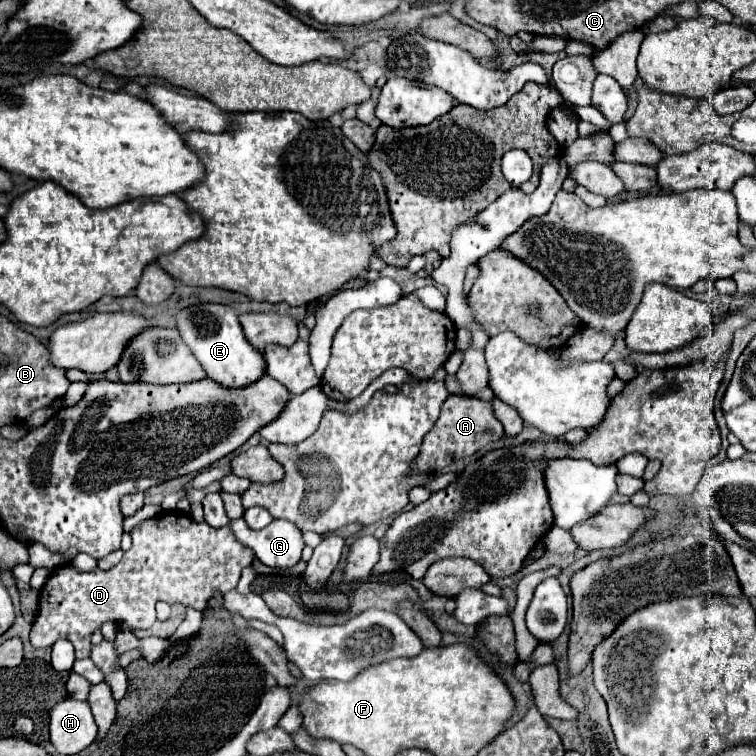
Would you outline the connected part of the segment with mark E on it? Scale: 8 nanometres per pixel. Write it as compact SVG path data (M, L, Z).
M198 303L184 307L176 313L176 329L186 341L198 363L204 367L206 375L224 387L244 387L254 383L266 373L264 357L258 349L250 345L240 325L238 313L230 305L222 303Z

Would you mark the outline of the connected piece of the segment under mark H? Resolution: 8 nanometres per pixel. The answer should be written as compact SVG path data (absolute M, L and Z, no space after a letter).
M64 699L50 709L50 743L62 755L76 755L98 735L98 725L86 701Z

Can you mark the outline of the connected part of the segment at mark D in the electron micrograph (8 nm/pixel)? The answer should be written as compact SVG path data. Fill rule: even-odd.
M166 513L156 515L148 519L146 523L132 529L132 547L124 553L122 561L114 565L108 571L94 569L88 573L76 571L72 565L56 567L46 581L46 585L40 589L40 609L38 617L30 631L30 643L32 647L52 647L58 639L68 639L74 649L76 657L88 657L90 655L90 635L104 623L104 621L126 621L134 631L138 629L150 629L154 623L154 605L156 601L168 601L168 603L184 603L198 611L202 611L208 603L208 599L214 595L214 591L228 593L236 589L240 581L240 571L248 567L254 559L252 549L242 547L228 527L214 529L208 523L194 523L184 513Z

